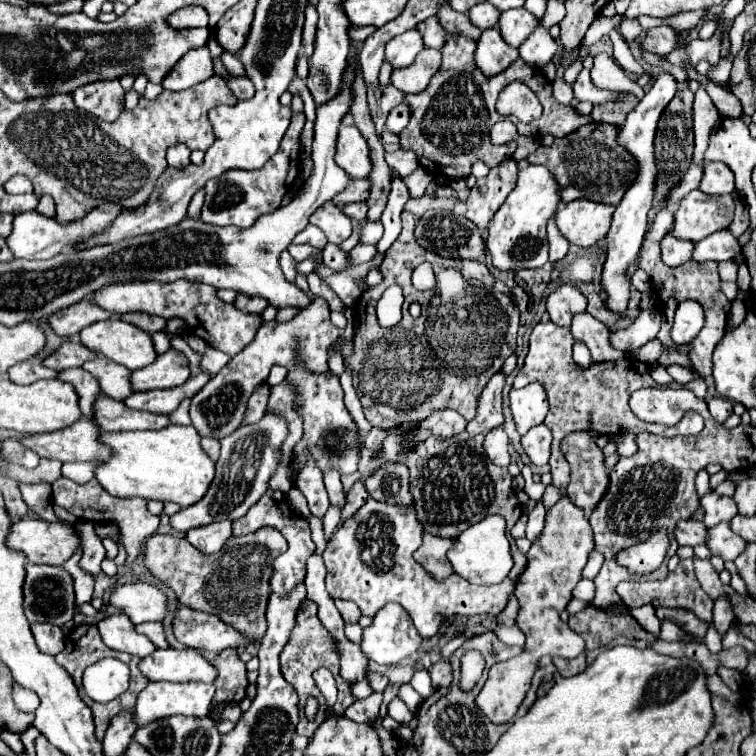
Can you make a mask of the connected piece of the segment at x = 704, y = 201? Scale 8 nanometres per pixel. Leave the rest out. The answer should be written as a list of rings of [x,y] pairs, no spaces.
[[[694,190],[680,200],[674,212],[672,236],[678,240],[698,242],[716,230],[730,226],[734,218],[732,196],[708,196],[702,190]]]

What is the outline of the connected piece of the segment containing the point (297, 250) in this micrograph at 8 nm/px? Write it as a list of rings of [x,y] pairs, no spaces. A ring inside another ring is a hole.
[[[290,244],[288,246],[288,252],[292,254],[292,258],[296,262],[302,262],[306,258],[314,258],[316,264],[314,264],[314,272],[318,272],[318,268],[322,266],[322,250],[316,250],[312,246],[296,246],[296,244]]]

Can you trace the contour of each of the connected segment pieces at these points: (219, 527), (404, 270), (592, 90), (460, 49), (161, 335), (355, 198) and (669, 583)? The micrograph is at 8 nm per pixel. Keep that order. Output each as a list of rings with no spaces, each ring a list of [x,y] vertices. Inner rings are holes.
[[[216,522],[216,524],[206,524],[200,528],[192,528],[192,532],[186,532],[186,540],[196,546],[202,552],[218,552],[224,542],[232,536],[232,522]]]
[[[402,212],[402,232],[388,248],[380,272],[382,282],[366,290],[354,306],[354,314],[358,316],[358,330],[354,334],[356,350],[348,358],[354,368],[352,380],[366,420],[376,428],[390,430],[396,424],[424,420],[436,408],[452,408],[466,420],[472,420],[482,388],[490,376],[502,368],[510,348],[512,352],[516,348],[520,312],[510,298],[508,286],[494,278],[482,262],[444,258],[418,246],[414,240],[414,216],[410,212]],[[422,262],[434,266],[434,290],[420,292],[410,282],[412,268]],[[466,270],[472,270],[472,276],[466,278]],[[392,284],[404,288],[404,316],[400,326],[380,328],[376,320],[376,302]],[[412,302],[422,304],[420,318],[408,314]]]
[[[586,68],[580,70],[578,78],[572,84],[574,90],[574,98],[576,100],[588,100],[592,104],[602,104],[602,102],[618,102],[626,96],[626,92],[618,92],[618,90],[604,90],[592,84],[590,80],[590,72]]]
[[[448,34],[446,42],[442,46],[442,66],[432,76],[428,88],[418,94],[406,94],[404,102],[410,108],[410,124],[398,134],[400,146],[404,150],[412,150],[420,162],[420,166],[432,174],[434,178],[466,178],[470,176],[472,164],[476,160],[484,160],[490,168],[498,166],[506,158],[512,158],[516,150],[516,142],[508,142],[502,146],[494,146],[490,142],[490,128],[504,120],[494,104],[498,98],[498,92],[508,86],[514,80],[520,80],[526,84],[542,102],[544,112],[538,120],[530,124],[518,124],[520,136],[532,136],[542,138],[546,134],[552,134],[554,138],[568,136],[576,128],[590,124],[592,116],[578,114],[572,106],[558,104],[552,96],[552,84],[550,80],[538,70],[528,66],[522,58],[514,60],[510,68],[500,72],[498,76],[486,78],[474,64],[474,50],[476,44],[470,36],[464,34]]]
[[[156,332],[152,334],[152,342],[154,342],[154,348],[158,354],[164,354],[168,348],[170,348],[170,334],[166,332]]]
[[[352,180],[340,194],[334,196],[332,204],[344,206],[344,204],[350,204],[350,202],[364,202],[368,198],[368,192],[370,192],[368,180]]]
[[[680,560],[678,568],[674,572],[670,572],[664,580],[626,580],[618,584],[618,596],[620,600],[628,606],[628,608],[636,608],[636,606],[644,606],[650,604],[654,608],[658,606],[666,606],[666,608],[684,608],[694,612],[702,622],[708,624],[708,632],[704,636],[704,644],[708,646],[710,652],[720,652],[722,644],[720,644],[720,634],[714,628],[712,622],[712,606],[714,600],[700,588],[700,582],[696,582],[696,574],[694,574],[694,562],[692,560]]]

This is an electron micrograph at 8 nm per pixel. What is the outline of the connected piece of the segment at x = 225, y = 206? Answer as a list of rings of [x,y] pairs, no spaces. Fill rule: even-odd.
[[[292,112],[292,122],[284,134],[284,140],[280,142],[278,152],[264,164],[260,170],[232,170],[224,172],[216,178],[212,178],[206,184],[206,202],[202,208],[202,220],[216,226],[238,226],[248,228],[256,222],[258,216],[268,214],[276,210],[284,198],[284,194],[290,190],[290,186],[296,182],[300,174],[300,166],[292,154],[300,154],[300,132],[304,128],[304,114]]]

